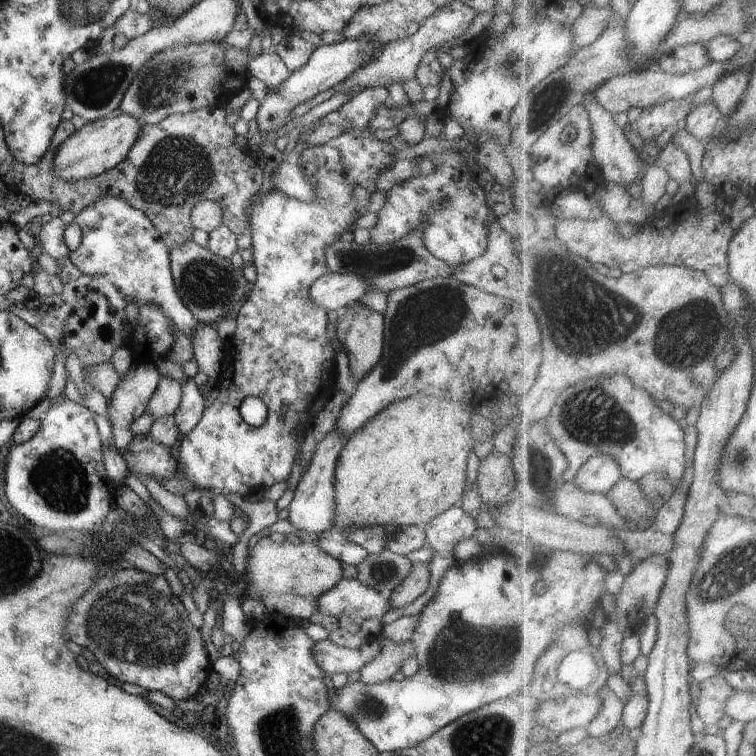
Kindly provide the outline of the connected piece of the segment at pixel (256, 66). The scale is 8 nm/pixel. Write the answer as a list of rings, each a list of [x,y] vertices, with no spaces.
[[[273,49],[256,58],[250,58],[248,70],[250,76],[255,76],[270,88],[284,84],[284,80],[288,80],[293,74],[293,71],[288,69]]]

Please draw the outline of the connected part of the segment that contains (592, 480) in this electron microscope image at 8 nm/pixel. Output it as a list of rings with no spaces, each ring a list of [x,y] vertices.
[[[598,454],[588,460],[574,483],[587,492],[609,494],[624,478],[622,464],[616,456]]]

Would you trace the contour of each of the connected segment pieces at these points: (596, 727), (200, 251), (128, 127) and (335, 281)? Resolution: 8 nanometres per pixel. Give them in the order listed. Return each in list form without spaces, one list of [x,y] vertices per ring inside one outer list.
[[[605,685],[601,692],[606,702],[600,716],[588,729],[590,737],[602,737],[614,732],[622,724],[628,704],[610,686]]]
[[[188,240],[169,252],[169,260],[176,292],[200,322],[214,325],[244,300],[246,278],[242,276],[243,270],[234,268],[230,258],[214,256],[207,246],[200,247],[194,240]]]
[[[121,114],[120,116],[105,117],[96,121],[90,121],[80,130],[76,130],[54,156],[54,172],[60,180],[73,182],[102,175],[104,172],[115,168],[132,150],[136,144],[140,130],[144,130],[144,122]]]
[[[329,272],[320,276],[312,288],[310,298],[316,300],[330,315],[334,315],[341,308],[350,308],[355,303],[361,302],[370,290],[368,282],[356,274],[338,274]]]

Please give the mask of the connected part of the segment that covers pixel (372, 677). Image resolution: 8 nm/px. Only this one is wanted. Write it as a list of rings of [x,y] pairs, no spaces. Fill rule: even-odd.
[[[382,634],[378,635],[378,640],[380,640],[380,654],[359,671],[360,681],[364,684],[391,681],[392,676],[400,672],[400,664],[406,658],[416,655],[410,641],[394,642]]]

